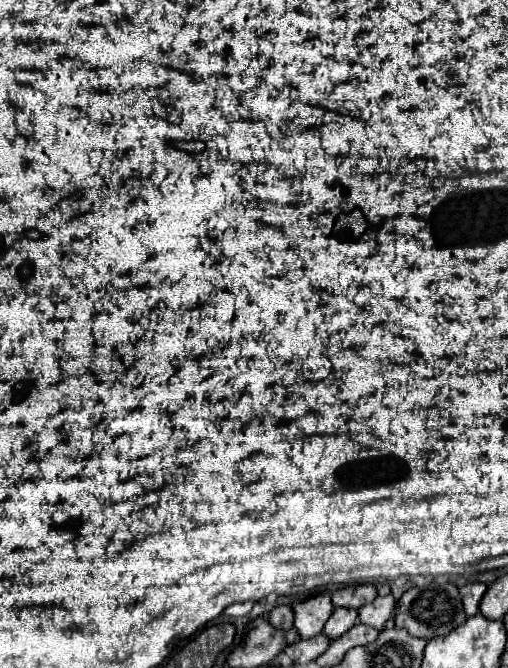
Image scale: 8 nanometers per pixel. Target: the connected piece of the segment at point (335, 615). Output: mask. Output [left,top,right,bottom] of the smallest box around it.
[322,609,358,639]

